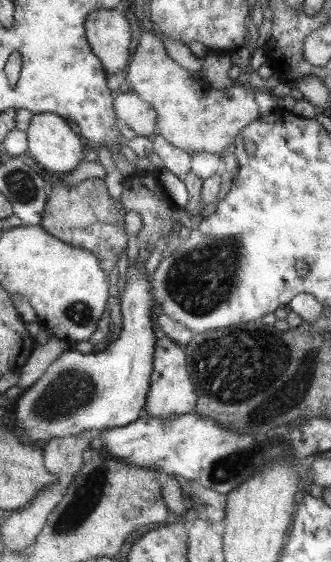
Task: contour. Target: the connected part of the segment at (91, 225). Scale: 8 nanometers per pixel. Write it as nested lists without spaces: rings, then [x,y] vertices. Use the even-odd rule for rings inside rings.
[[[90,178],[75,186],[57,184],[51,188],[39,226],[58,241],[88,250],[98,258],[100,268],[111,273],[115,271],[113,267],[119,255],[127,248],[127,233],[123,220],[125,213],[126,209],[107,195],[103,180]]]

